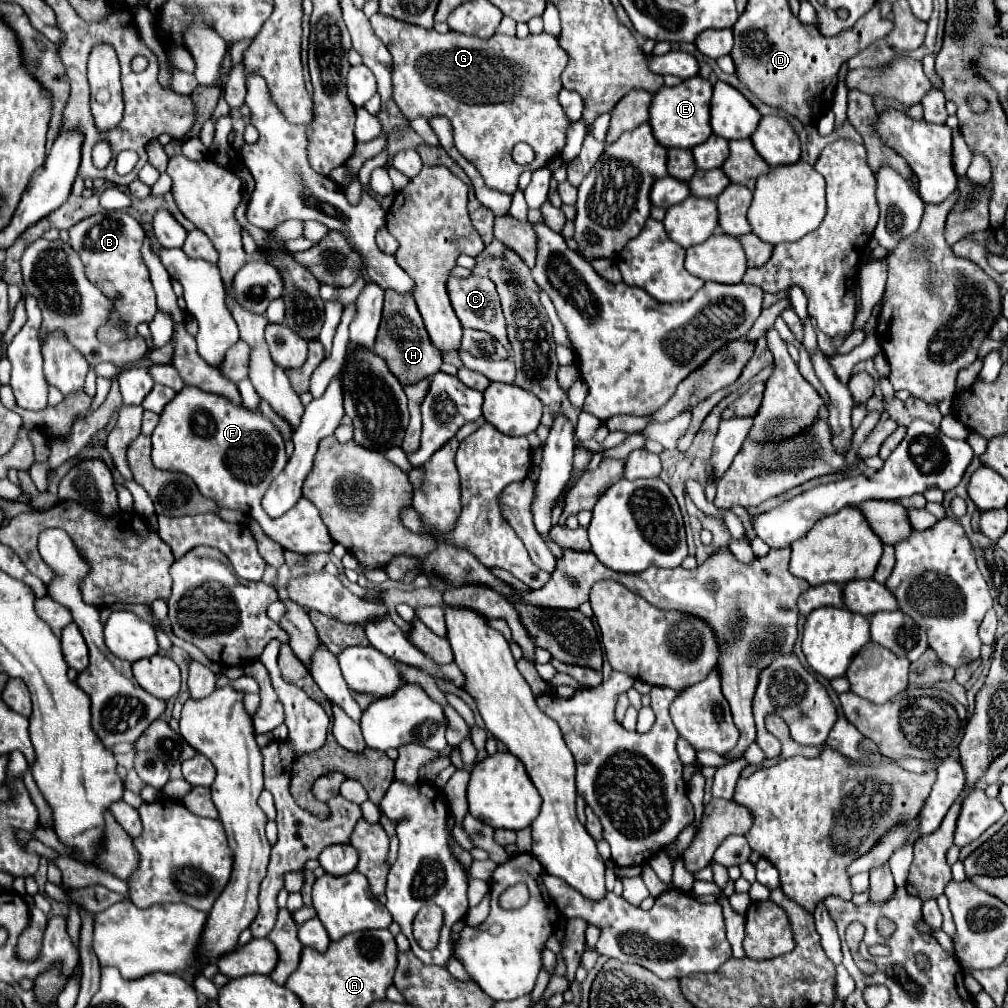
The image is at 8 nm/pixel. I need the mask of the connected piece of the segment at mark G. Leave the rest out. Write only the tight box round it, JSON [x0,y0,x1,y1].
[370,14,570,194]

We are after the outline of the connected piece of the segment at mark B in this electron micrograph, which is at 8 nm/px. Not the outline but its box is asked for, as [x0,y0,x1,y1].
[70,210,156,344]

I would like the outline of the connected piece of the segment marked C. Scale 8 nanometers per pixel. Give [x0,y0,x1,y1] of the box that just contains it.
[446,276,508,346]

